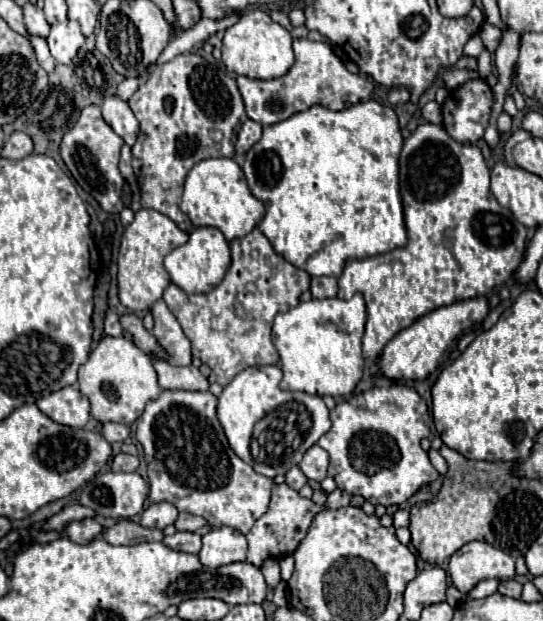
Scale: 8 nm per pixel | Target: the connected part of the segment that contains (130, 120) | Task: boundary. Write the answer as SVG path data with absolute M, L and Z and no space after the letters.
M108 96L102 104L102 116L110 124L110 128L128 144L134 146L138 138L138 120L130 110L128 102L120 100L118 96Z

